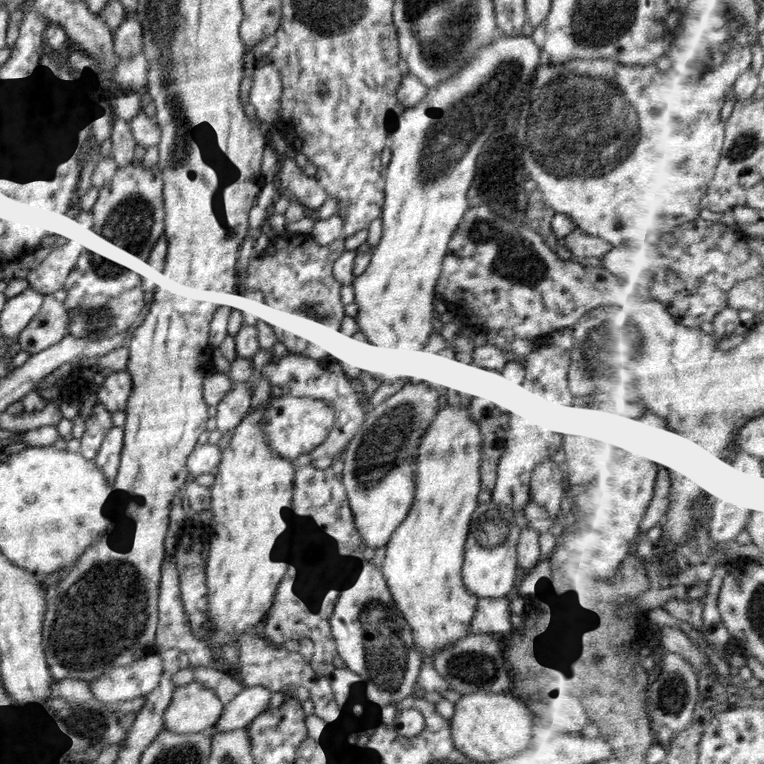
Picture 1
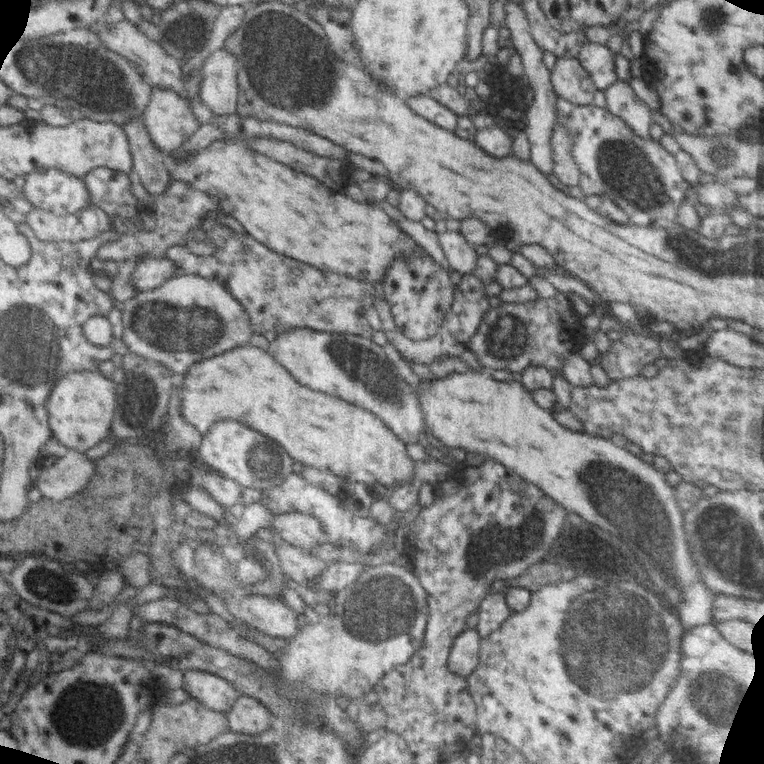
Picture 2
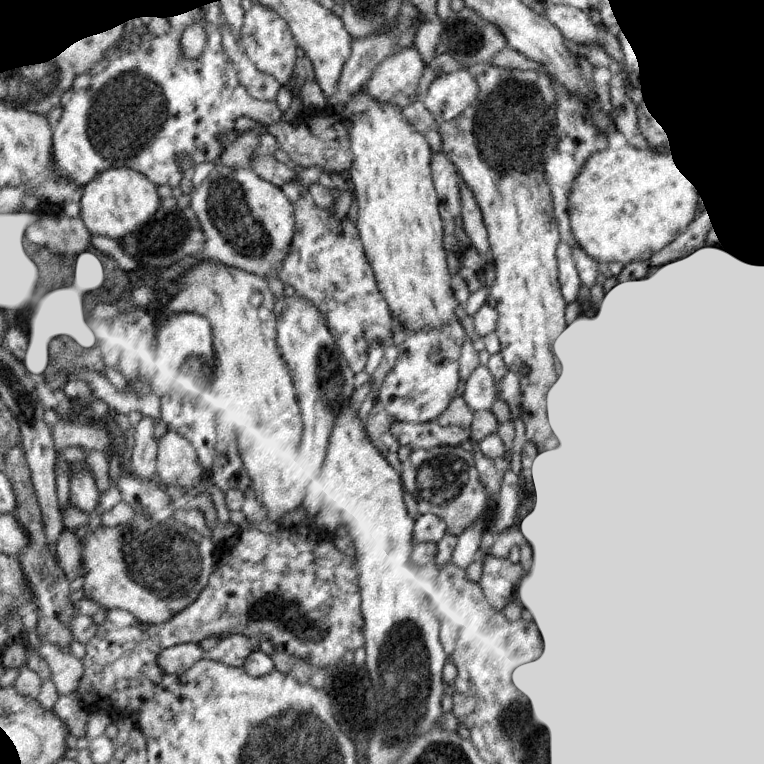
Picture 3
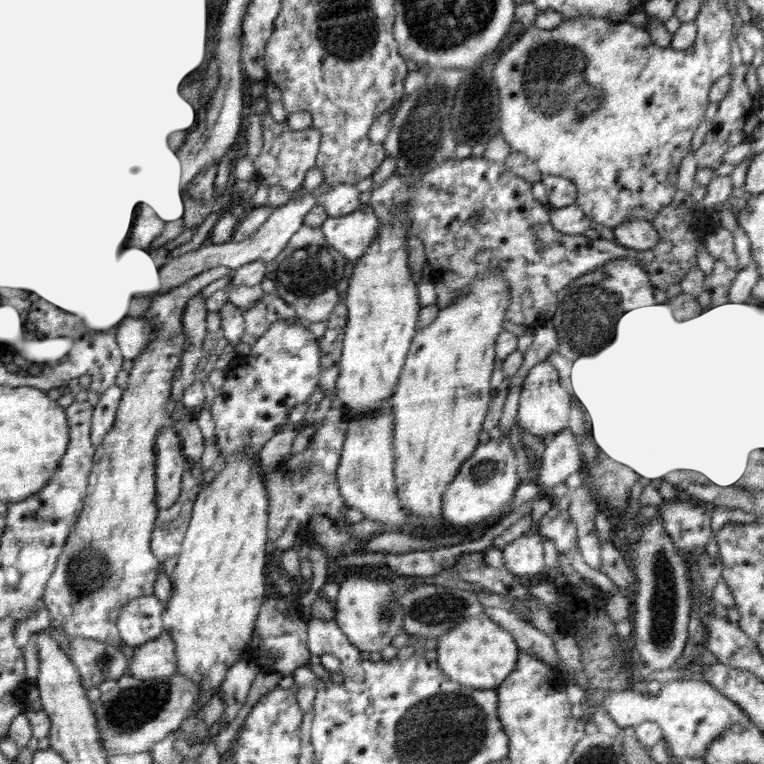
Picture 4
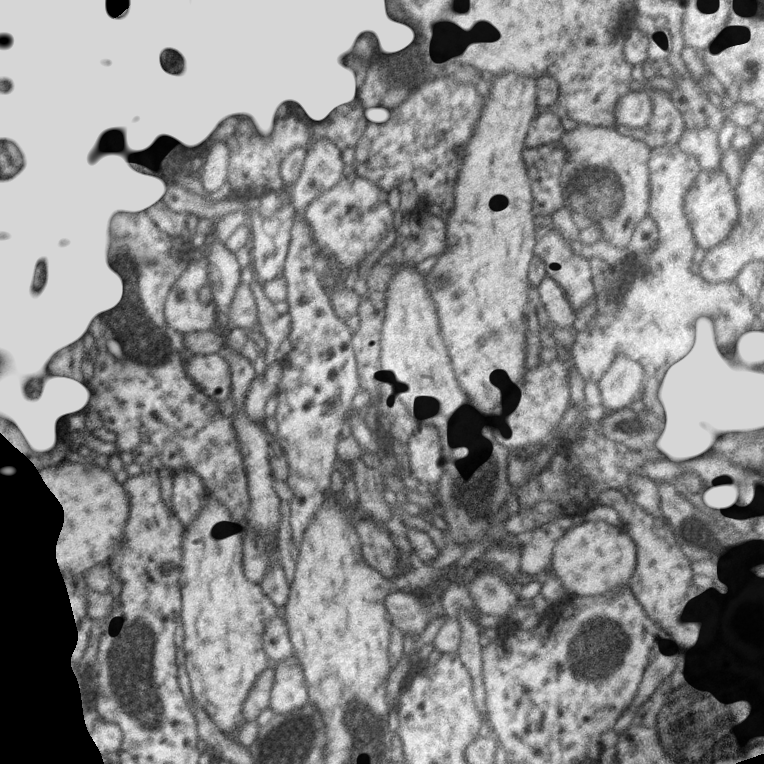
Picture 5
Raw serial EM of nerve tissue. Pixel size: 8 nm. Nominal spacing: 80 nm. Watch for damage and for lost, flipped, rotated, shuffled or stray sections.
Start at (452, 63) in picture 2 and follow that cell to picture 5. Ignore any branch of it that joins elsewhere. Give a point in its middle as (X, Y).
(70, 518)

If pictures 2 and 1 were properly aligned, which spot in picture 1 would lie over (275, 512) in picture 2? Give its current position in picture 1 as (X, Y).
(535, 504)

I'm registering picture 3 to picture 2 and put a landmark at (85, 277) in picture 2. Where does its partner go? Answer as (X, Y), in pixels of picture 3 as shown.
(217, 117)

